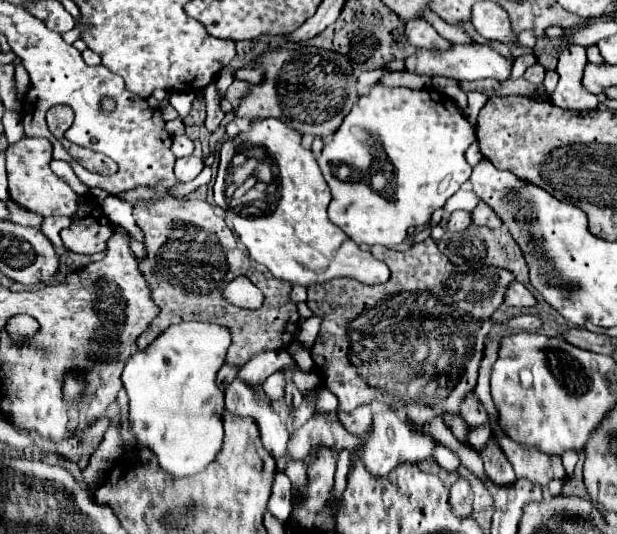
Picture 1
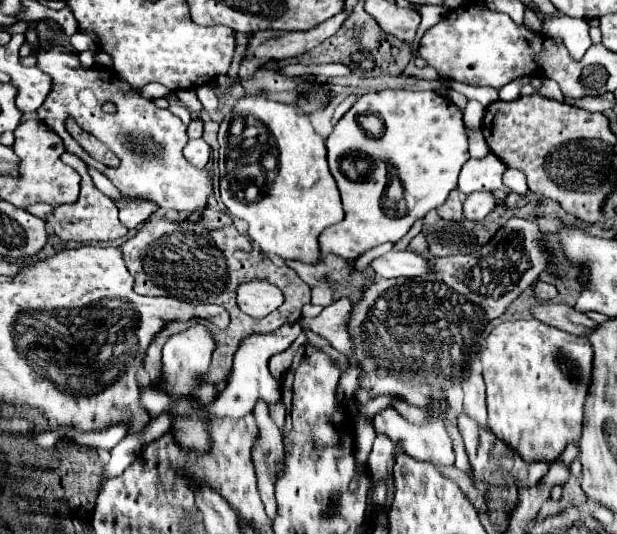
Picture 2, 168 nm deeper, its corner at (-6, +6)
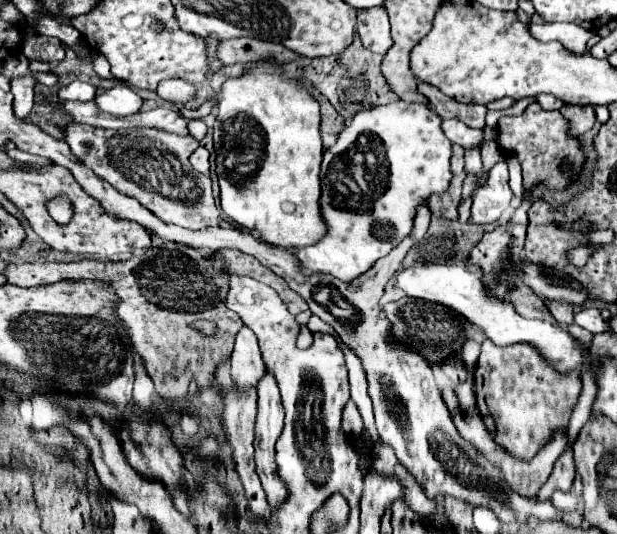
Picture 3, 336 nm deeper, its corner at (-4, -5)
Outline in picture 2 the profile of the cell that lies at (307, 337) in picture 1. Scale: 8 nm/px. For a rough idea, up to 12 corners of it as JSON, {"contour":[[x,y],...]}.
{"contour":[[383,244],[355,260],[355,270],[367,268],[369,260],[389,252],[395,244]]}

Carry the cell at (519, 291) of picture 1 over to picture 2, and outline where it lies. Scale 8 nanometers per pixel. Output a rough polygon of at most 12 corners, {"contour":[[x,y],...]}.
{"contour":[[537,280],[533,284],[537,300],[551,302],[557,296],[553,284]]}

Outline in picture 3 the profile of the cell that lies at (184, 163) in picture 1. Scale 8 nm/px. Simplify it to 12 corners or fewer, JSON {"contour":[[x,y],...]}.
{"contour":[[199,147],[191,165],[199,173],[209,171],[209,151]]}

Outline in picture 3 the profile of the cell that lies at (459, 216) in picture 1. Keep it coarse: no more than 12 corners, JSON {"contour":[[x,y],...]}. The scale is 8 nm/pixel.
{"contour":[[497,163],[475,195],[471,223],[495,223],[509,207],[507,165]]}

